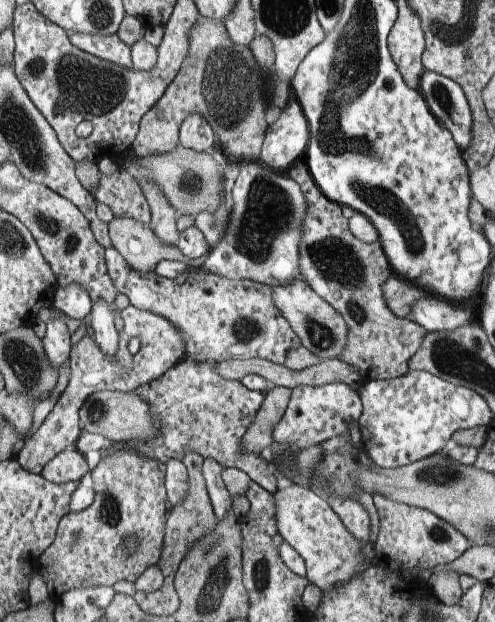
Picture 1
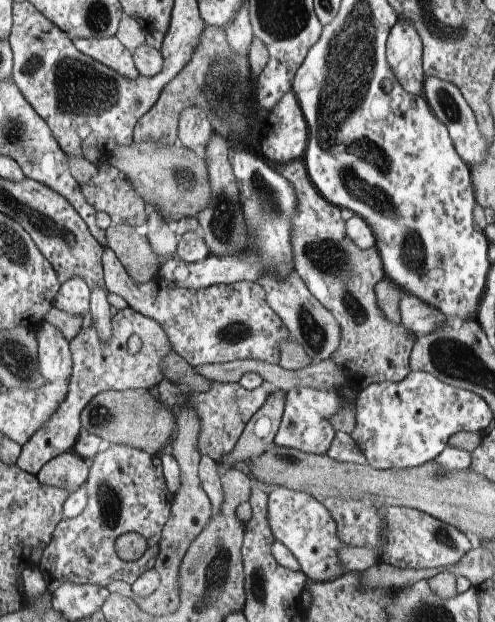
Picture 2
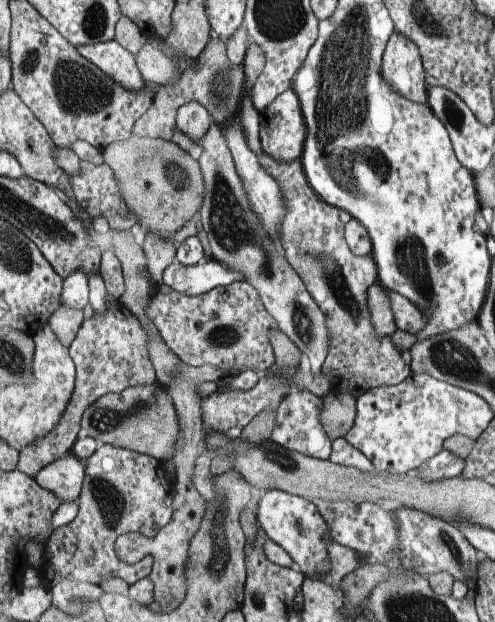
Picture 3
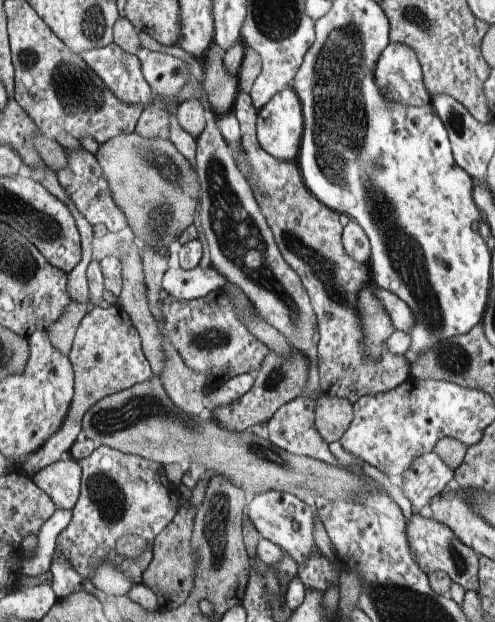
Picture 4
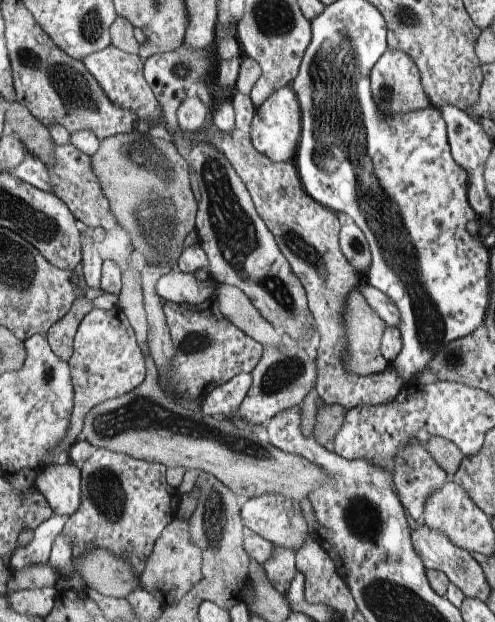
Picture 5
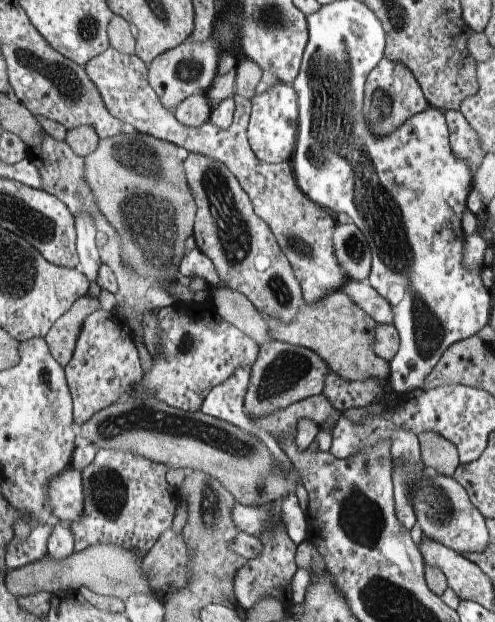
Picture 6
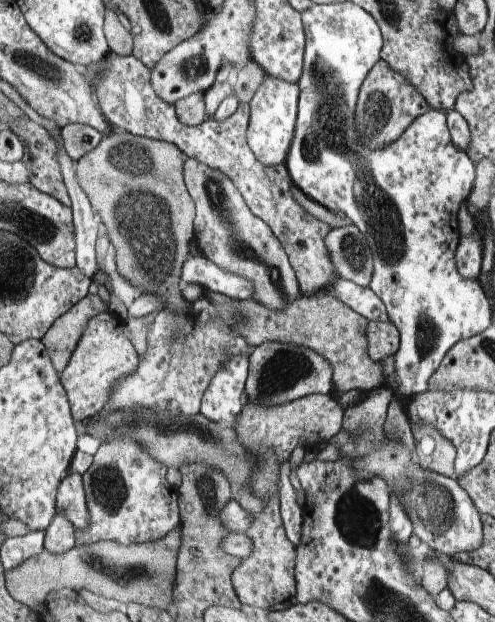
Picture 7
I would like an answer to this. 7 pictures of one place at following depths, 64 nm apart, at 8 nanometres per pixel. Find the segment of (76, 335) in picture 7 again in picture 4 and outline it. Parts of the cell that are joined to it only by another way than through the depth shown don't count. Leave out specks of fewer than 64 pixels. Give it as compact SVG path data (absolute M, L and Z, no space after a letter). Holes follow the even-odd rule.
M72 301L61 318L51 326L48 334L54 347L68 355L72 351L74 340L81 321L88 315L87 303Z

